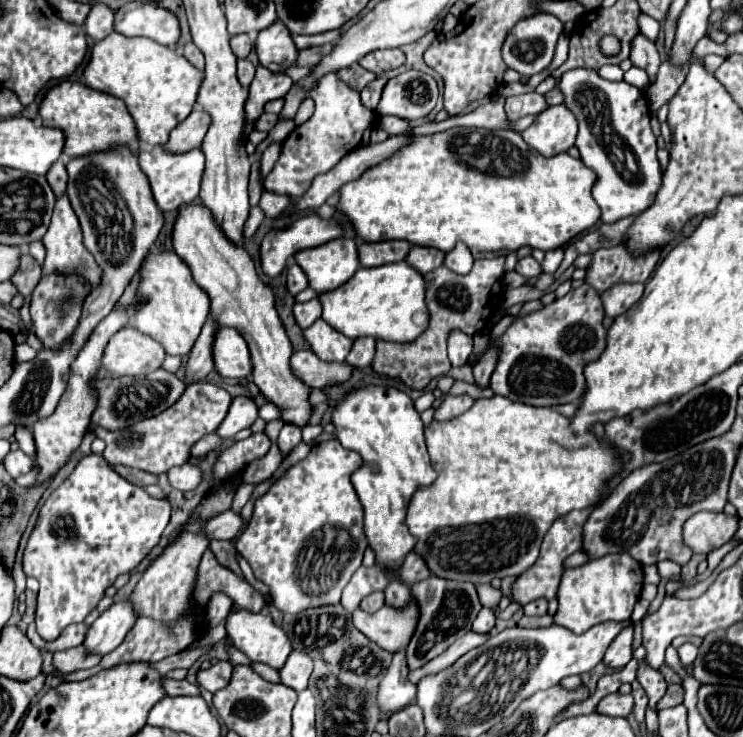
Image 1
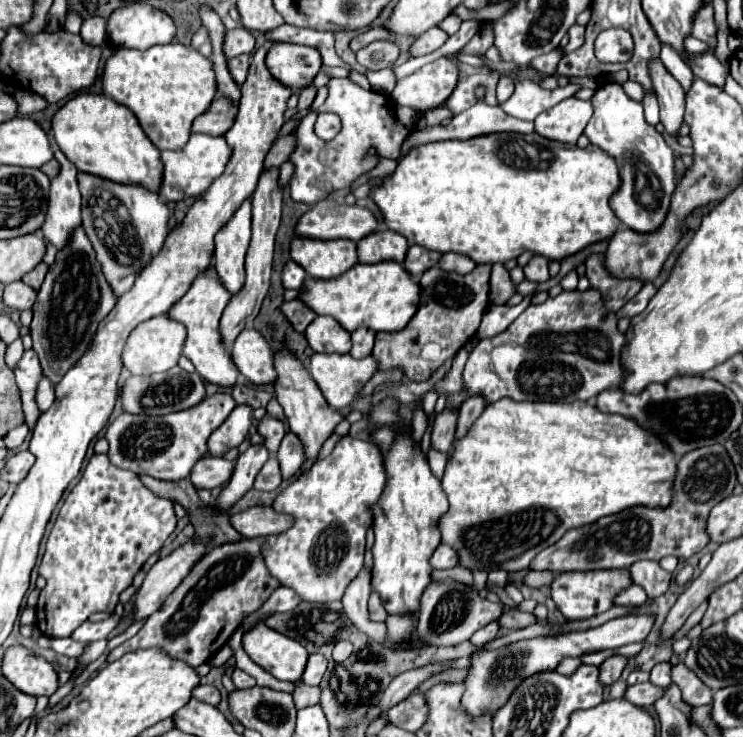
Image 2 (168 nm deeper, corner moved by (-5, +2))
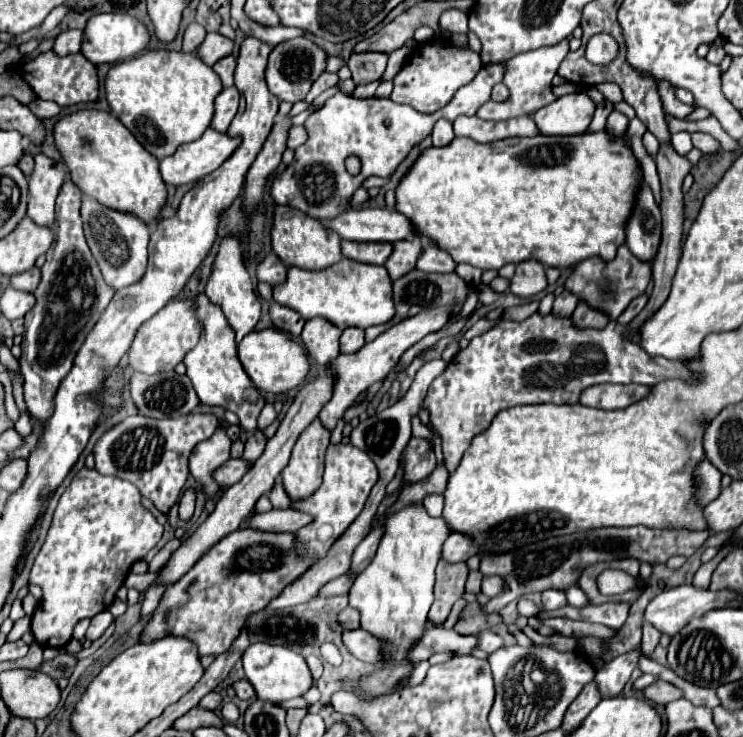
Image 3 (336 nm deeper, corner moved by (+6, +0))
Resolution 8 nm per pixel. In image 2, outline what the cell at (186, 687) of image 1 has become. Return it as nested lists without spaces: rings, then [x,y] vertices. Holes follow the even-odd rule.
[[[197,685],[193,689],[193,697],[199,699],[199,701],[203,701],[203,703],[209,703],[209,705],[217,705],[219,699],[221,699],[219,691],[213,685]]]

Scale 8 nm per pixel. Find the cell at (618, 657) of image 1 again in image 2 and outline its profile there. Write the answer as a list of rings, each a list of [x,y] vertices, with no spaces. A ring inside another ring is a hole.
[[[611,655],[611,657],[607,657],[607,659],[599,665],[599,681],[601,681],[603,685],[611,685],[613,681],[617,681],[619,675],[621,675],[621,671],[625,669],[627,661],[629,661],[629,659],[623,657],[623,655]]]

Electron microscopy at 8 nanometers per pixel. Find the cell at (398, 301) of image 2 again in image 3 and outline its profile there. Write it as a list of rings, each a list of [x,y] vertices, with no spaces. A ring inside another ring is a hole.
[[[342,259],[324,271],[304,271],[300,267],[288,267],[284,283],[272,287],[272,299],[284,307],[298,311],[304,319],[324,317],[336,327],[372,327],[392,319],[392,281],[386,267],[366,265],[352,259]]]

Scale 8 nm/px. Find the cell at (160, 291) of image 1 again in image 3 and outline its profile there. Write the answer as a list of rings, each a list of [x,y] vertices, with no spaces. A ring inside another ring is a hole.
[[[198,295],[196,305],[200,307],[200,315],[202,315],[202,335],[198,345],[184,357],[184,365],[188,367],[188,377],[200,397],[200,401],[204,405],[210,407],[224,407],[232,413],[238,415],[240,419],[240,427],[244,431],[254,431],[258,427],[258,415],[264,407],[264,399],[260,395],[260,391],[254,387],[252,379],[248,377],[248,373],[244,371],[240,359],[238,359],[238,349],[236,349],[236,341],[234,341],[234,331],[228,327],[220,307],[212,305],[206,295]]]

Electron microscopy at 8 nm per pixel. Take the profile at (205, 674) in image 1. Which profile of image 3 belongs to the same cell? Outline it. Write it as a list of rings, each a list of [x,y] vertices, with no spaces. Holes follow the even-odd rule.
[[[242,679],[242,681],[238,681],[238,683],[234,683],[234,691],[236,691],[236,695],[238,695],[238,699],[246,699],[246,701],[250,701],[250,699],[254,699],[254,687],[246,681],[246,679]]]

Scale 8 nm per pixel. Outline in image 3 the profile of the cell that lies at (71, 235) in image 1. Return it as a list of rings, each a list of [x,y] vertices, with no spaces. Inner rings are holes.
[[[34,153],[34,171],[28,177],[28,217],[38,225],[52,227],[54,201],[66,179],[66,171],[60,163],[52,161],[44,153]]]

